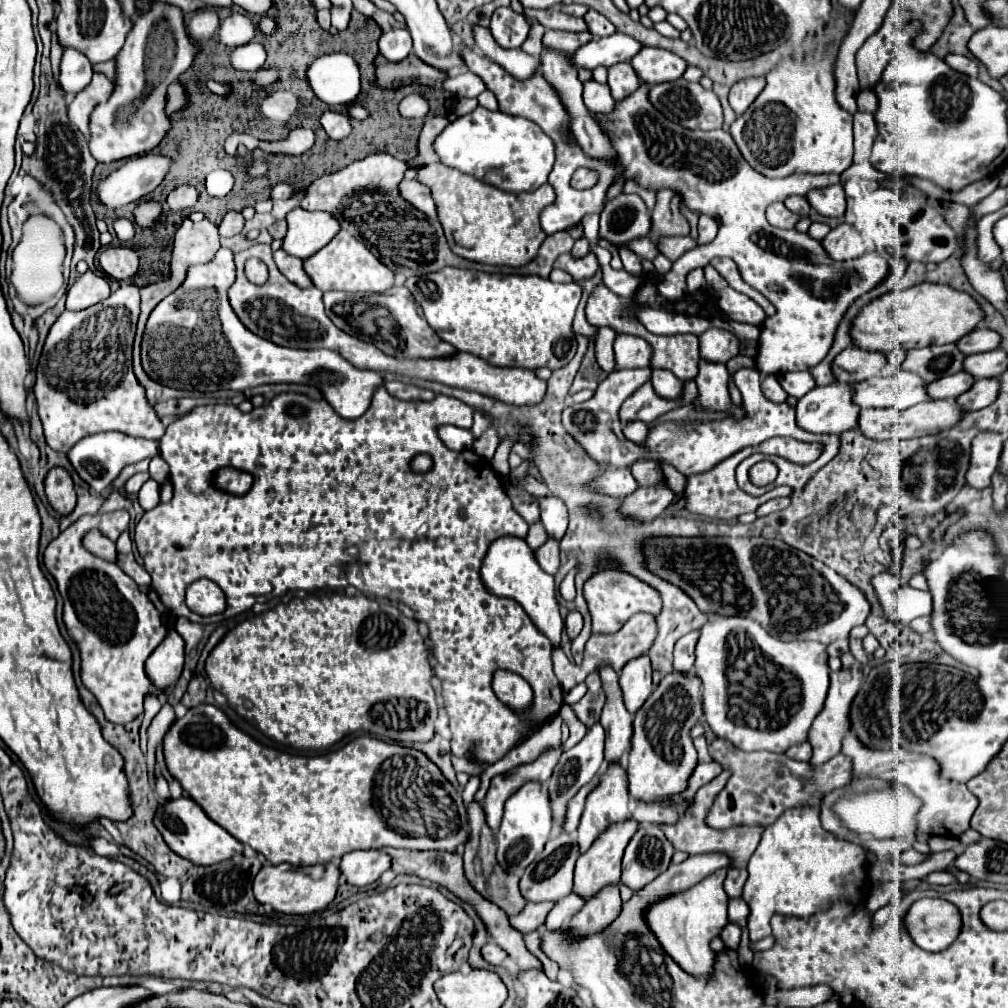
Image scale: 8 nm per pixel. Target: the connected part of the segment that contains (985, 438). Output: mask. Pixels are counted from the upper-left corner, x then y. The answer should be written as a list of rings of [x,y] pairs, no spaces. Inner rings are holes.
[[[978,434],[978,438],[972,442],[972,458],[966,484],[978,490],[990,486],[990,478],[998,468],[1000,452],[1002,438],[998,438],[998,434]]]

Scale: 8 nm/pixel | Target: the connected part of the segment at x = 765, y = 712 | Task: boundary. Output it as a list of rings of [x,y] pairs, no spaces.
[[[722,618],[706,622],[696,644],[694,674],[702,680],[702,708],[708,726],[718,738],[730,740],[744,752],[768,750],[784,754],[790,746],[808,740],[808,730],[820,714],[828,686],[830,668],[826,646],[818,642],[780,642],[758,622],[748,618]]]

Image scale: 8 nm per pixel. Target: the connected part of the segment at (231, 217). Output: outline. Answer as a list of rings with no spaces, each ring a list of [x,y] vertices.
[[[228,212],[228,214],[224,216],[224,220],[222,220],[222,224],[218,226],[218,230],[220,230],[222,236],[236,236],[236,234],[242,232],[244,222],[246,222],[246,220],[244,220],[242,212]]]

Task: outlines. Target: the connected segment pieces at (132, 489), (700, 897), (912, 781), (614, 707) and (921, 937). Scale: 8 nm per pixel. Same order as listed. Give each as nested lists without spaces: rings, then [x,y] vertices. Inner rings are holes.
[[[138,472],[138,474],[134,474],[126,484],[124,484],[124,490],[126,490],[126,496],[130,496],[130,494],[136,494],[140,488],[142,488],[142,484],[146,482],[146,480],[150,480],[150,474],[148,472]]]
[[[716,870],[702,882],[694,884],[690,890],[668,894],[666,898],[652,902],[644,914],[644,920],[650,928],[650,932],[658,938],[664,952],[678,966],[682,966],[682,970],[686,970],[688,974],[698,976],[702,980],[710,980],[710,976],[714,972],[716,952],[710,948],[710,942],[728,924],[728,916],[726,916],[728,896],[722,888],[724,878],[726,878],[726,870]]]
[[[852,732],[844,738],[842,752],[852,758],[854,778],[882,778],[886,782],[904,784],[922,800],[922,808],[918,816],[920,832],[926,832],[932,836],[958,838],[962,832],[970,828],[970,814],[974,814],[974,806],[978,806],[978,800],[966,788],[966,784],[944,778],[934,758],[926,754],[908,752],[902,746],[894,746],[892,750],[872,750],[866,744],[862,744],[858,736]]]
[[[604,666],[600,670],[604,690],[606,690],[606,706],[602,710],[600,724],[606,732],[606,750],[604,760],[606,764],[614,764],[624,760],[624,754],[630,750],[632,738],[632,714],[622,706],[622,696],[618,690],[618,674]]]
[[[940,898],[916,901],[905,916],[905,928],[914,943],[930,952],[948,948],[958,938],[961,927],[959,910],[952,903]]]

